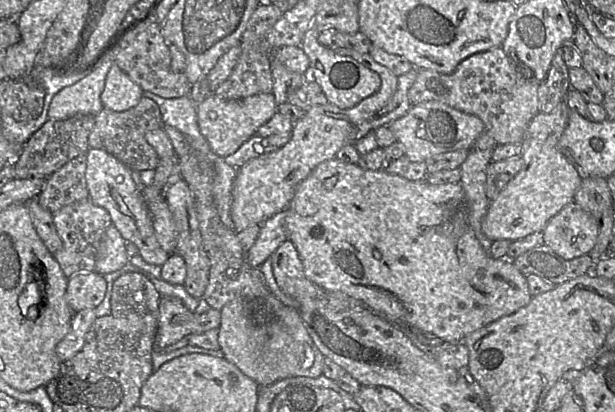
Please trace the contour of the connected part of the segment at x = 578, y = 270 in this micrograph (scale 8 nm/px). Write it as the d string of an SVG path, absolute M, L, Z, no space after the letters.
M542 245L523 253L512 262L525 276L534 274L554 285L560 285L593 274L597 261L589 255L565 260L548 246Z

